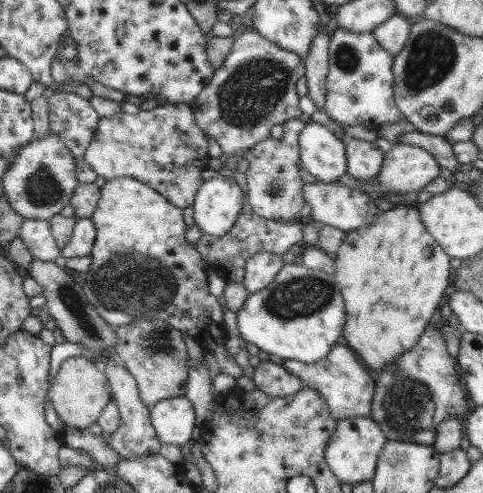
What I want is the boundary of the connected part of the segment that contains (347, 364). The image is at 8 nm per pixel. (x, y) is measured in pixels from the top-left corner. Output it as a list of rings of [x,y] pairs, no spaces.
[[[343,342],[334,344],[326,358],[317,363],[306,364],[299,360],[284,359],[282,367],[291,375],[298,376],[304,386],[310,387],[327,404],[330,416],[336,420],[371,416],[371,404],[376,388],[375,374],[358,361],[356,353]]]

